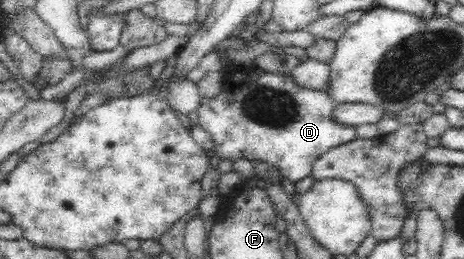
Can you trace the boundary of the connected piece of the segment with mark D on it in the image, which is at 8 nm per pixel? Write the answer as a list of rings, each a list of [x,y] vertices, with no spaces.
[[[254,65],[249,68],[236,68],[236,72],[233,73],[233,87],[229,87],[229,91],[221,91],[213,97],[202,96],[196,109],[198,124],[209,133],[214,142],[211,155],[232,162],[243,158],[250,162],[263,161],[277,167],[282,177],[295,183],[311,175],[313,163],[329,149],[357,139],[356,127],[341,125],[333,119],[335,103],[326,91],[300,87],[290,75],[267,73]]]

